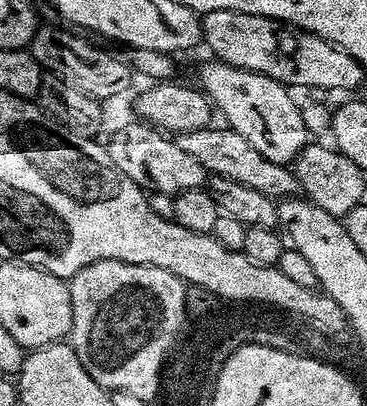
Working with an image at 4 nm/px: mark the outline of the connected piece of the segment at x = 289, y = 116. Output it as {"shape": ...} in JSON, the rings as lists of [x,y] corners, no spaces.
{"shape":[[[209,59],[198,69],[197,88],[210,98],[213,108],[226,116],[225,124],[235,129],[264,159],[289,166],[308,143],[304,115],[299,102],[290,98],[291,90],[268,75],[238,69],[217,59]]]}

